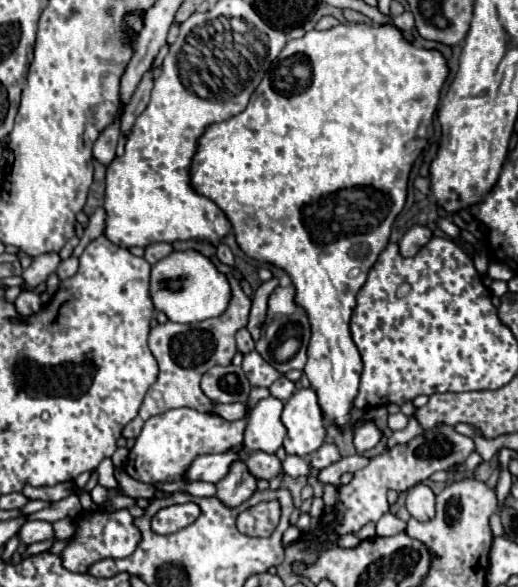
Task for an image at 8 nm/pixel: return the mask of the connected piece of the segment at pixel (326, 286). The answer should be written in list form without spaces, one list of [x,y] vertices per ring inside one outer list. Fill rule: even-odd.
[[[339,24],[331,30],[311,30],[305,36],[297,40],[289,40],[287,46],[281,50],[277,60],[273,62],[271,70],[263,76],[259,86],[255,88],[247,108],[239,112],[237,116],[215,122],[205,128],[205,132],[197,140],[197,150],[191,162],[191,186],[197,194],[213,200],[227,216],[227,220],[233,226],[235,240],[239,248],[253,260],[259,262],[269,262],[281,270],[285,270],[291,276],[291,282],[295,286],[295,304],[301,306],[309,318],[311,324],[311,340],[307,348],[307,364],[303,368],[305,376],[311,382],[311,388],[315,390],[319,398],[319,406],[323,410],[323,418],[331,422],[333,426],[345,428],[351,422],[351,410],[353,410],[353,400],[357,396],[359,388],[359,376],[363,370],[363,362],[359,356],[359,350],[355,342],[351,340],[349,332],[349,318],[355,308],[355,296],[363,282],[367,280],[367,272],[375,264],[377,256],[383,252],[383,248],[389,242],[389,232],[395,216],[401,212],[405,198],[407,198],[407,180],[411,166],[423,146],[427,144],[429,136],[433,134],[433,116],[437,112],[439,104],[439,92],[443,87],[443,82],[449,74],[447,60],[443,58],[441,52],[437,50],[425,50],[417,48],[411,42],[407,42],[401,32],[395,26],[371,26],[371,24]],[[293,62],[305,62],[309,68],[309,78],[307,80],[297,80],[291,74],[291,64]]]

